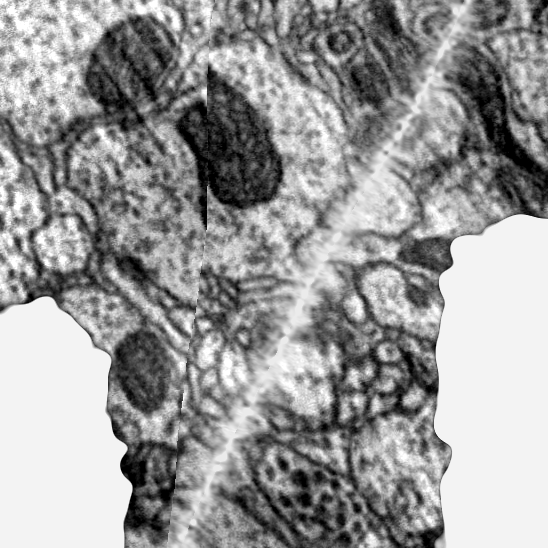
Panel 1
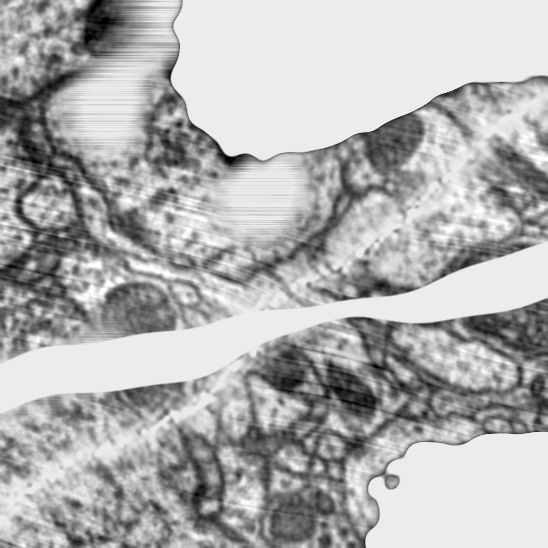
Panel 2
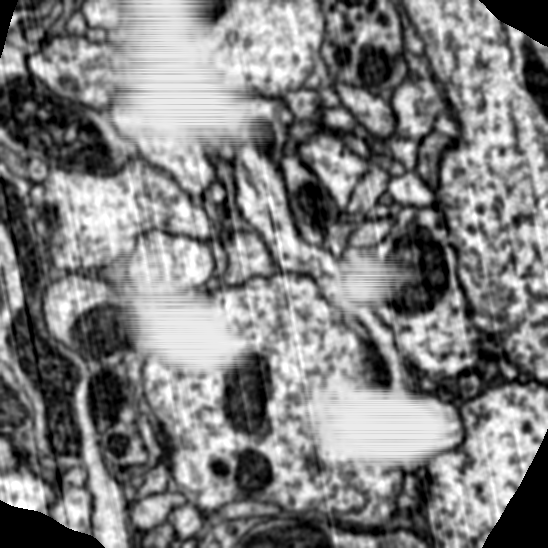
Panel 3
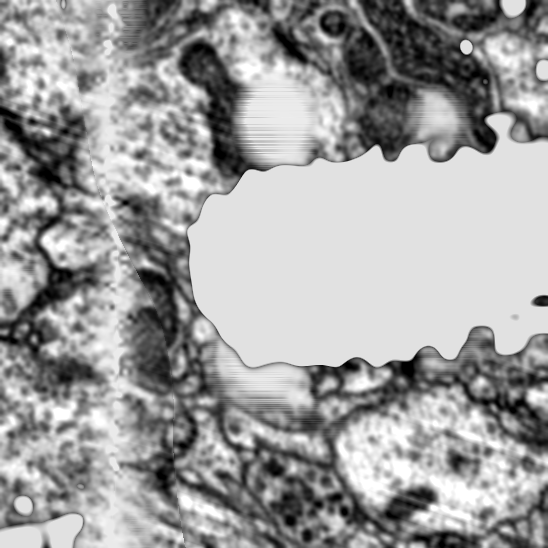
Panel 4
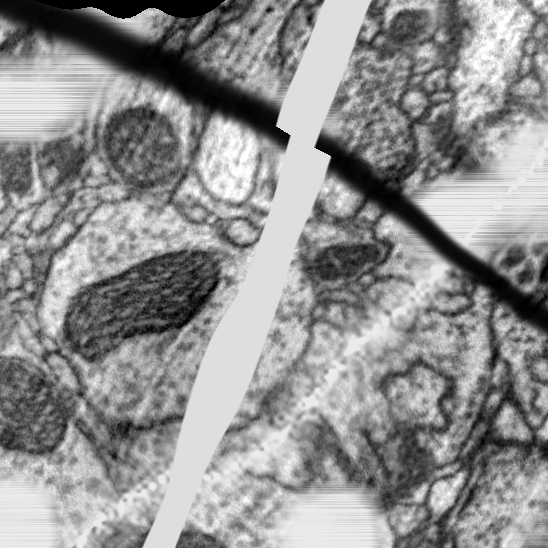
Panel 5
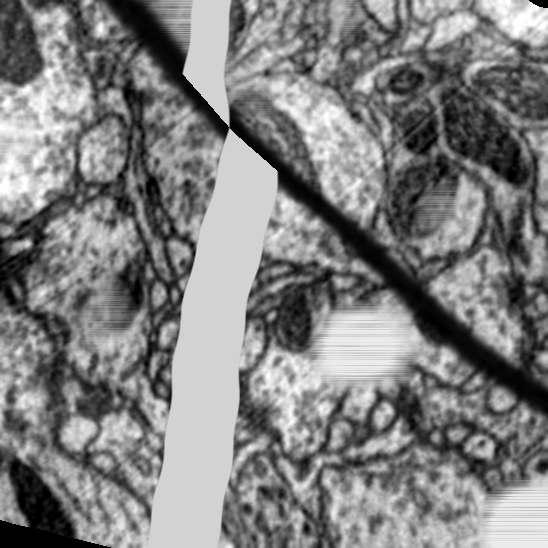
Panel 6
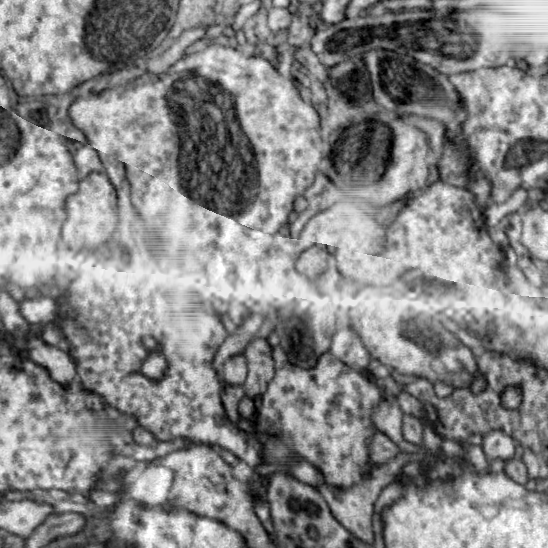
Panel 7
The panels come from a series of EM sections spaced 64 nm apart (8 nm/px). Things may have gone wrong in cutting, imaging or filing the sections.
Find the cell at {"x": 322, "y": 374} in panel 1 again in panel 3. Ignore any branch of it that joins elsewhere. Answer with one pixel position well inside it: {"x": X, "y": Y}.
{"x": 339, "y": 168}

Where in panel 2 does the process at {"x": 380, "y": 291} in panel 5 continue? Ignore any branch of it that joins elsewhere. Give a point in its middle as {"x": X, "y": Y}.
{"x": 236, "y": 417}

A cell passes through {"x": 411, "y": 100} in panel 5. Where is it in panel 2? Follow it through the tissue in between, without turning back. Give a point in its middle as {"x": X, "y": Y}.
{"x": 499, "y": 427}

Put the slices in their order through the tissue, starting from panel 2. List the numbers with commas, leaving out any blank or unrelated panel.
2, 3, 4, 1, 6, 7, 5

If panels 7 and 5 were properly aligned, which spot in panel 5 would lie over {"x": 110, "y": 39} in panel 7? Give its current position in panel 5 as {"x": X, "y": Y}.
{"x": 39, "y": 424}

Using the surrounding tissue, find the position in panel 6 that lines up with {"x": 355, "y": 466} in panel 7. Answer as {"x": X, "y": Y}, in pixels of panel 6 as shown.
{"x": 321, "y": 452}

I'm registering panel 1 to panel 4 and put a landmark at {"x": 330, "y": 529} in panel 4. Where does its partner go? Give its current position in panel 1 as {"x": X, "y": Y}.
{"x": 342, "y": 528}

